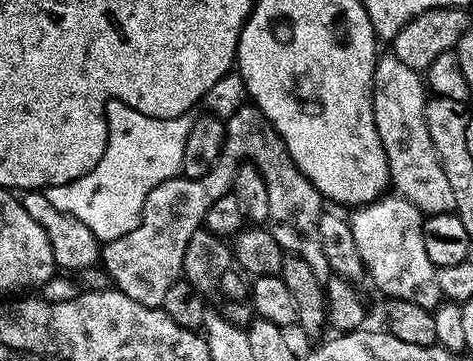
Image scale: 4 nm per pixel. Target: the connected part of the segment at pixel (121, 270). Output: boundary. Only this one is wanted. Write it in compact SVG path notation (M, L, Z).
M243 103L238 106L237 111L228 118L226 122L226 138L224 147L208 175L203 177L183 177L181 175L168 179L152 191L148 191L148 199L144 199L144 211L138 226L128 235L124 235L115 241L107 241L100 251L101 268L106 268L106 273L111 277L113 288L119 289L128 299L136 299L136 303L145 305L161 306L164 294L172 283L176 283L183 276L182 264L184 263L185 244L178 243L174 245L174 237L185 239L191 237L197 229L203 228L206 212L216 199L220 199L224 194L231 192L234 188L234 176L239 165L249 163L254 165L260 171L264 183L268 187L268 230L275 237L282 250L285 250L289 256L304 259L308 267L312 267L317 277L326 279L331 276L330 264L327 257L324 256L324 246L320 244L320 215L324 212L324 198L322 192L310 182L296 167L292 155L288 155L288 147L284 147L284 139L268 123L268 119L252 103Z

